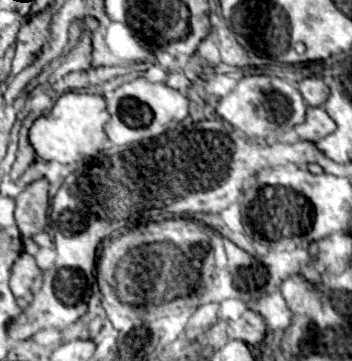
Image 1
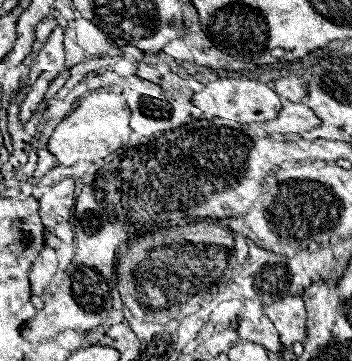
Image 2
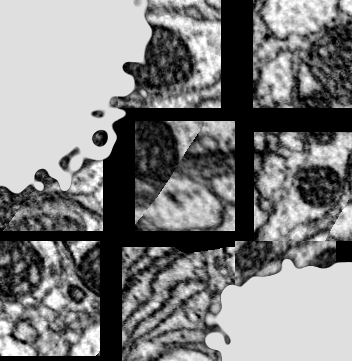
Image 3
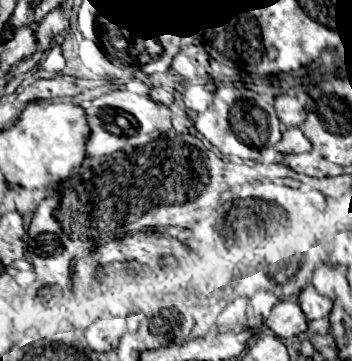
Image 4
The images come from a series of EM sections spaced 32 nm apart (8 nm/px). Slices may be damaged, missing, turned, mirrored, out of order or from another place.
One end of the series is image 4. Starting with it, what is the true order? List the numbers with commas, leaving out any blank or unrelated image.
4, 1, 2, 3

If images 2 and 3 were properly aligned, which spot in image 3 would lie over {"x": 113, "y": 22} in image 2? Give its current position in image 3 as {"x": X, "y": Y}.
{"x": 0, "y": 279}

